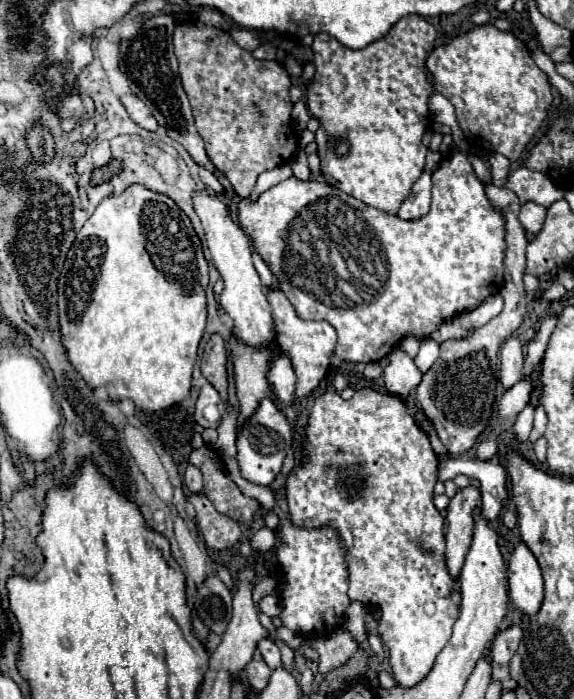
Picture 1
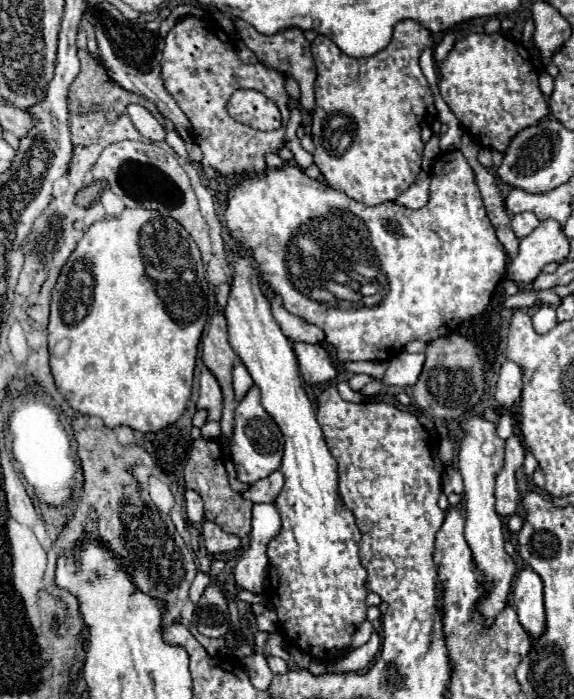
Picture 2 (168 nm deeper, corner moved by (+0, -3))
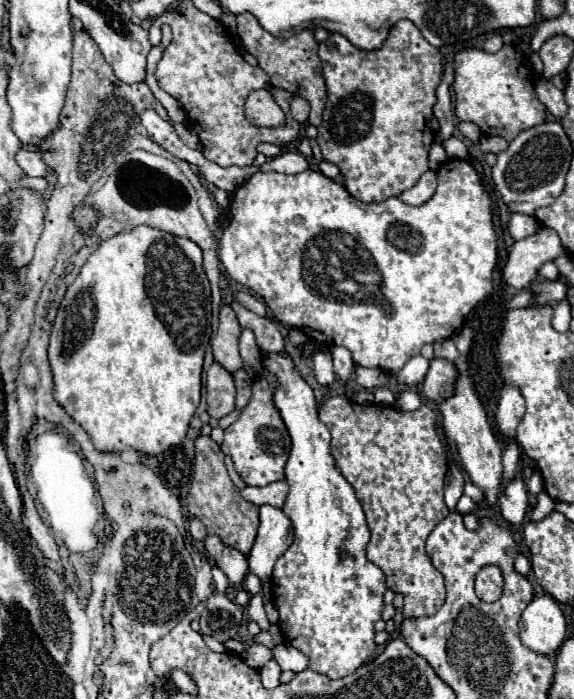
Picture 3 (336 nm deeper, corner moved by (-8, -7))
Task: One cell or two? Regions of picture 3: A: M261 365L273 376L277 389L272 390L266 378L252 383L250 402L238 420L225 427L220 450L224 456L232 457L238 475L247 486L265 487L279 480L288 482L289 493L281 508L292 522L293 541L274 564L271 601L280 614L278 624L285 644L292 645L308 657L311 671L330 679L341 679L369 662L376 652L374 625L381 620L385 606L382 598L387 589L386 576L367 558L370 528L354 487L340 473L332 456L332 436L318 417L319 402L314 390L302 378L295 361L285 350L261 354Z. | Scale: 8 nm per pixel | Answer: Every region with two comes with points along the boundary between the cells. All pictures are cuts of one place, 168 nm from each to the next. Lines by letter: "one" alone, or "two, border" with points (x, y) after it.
A: two, border (273, 390), (273, 405), (279, 412), (290, 438), (289, 454), (284, 467), (285, 479)

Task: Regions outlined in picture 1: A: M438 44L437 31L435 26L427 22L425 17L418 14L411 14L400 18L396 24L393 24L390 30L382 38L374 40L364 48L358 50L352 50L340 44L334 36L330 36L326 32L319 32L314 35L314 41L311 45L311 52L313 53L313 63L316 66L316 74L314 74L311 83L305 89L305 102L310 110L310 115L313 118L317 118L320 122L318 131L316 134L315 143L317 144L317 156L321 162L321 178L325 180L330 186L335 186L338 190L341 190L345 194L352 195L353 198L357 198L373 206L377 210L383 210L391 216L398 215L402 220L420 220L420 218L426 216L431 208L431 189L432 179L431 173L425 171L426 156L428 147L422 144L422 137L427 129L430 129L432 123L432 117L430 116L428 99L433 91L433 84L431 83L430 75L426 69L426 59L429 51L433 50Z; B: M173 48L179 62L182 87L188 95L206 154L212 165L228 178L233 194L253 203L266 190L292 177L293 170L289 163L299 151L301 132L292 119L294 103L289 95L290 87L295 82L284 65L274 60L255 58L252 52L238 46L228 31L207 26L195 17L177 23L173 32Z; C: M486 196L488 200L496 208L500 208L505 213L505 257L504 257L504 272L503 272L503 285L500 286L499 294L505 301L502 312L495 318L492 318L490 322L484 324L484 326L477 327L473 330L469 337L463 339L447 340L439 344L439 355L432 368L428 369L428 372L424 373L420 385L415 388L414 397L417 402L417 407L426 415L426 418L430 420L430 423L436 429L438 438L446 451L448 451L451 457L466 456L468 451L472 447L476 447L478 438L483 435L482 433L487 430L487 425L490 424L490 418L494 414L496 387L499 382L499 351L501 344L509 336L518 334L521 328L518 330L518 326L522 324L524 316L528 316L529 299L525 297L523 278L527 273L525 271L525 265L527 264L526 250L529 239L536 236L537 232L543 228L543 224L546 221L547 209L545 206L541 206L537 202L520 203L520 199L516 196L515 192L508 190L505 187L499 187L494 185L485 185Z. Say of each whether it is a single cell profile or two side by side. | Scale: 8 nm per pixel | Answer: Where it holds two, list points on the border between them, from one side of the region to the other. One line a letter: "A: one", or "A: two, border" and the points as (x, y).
A: two, border (425, 171), (411, 186), (408, 194), (399, 205), (397, 214)
B: two, border (288, 164), (282, 163), (263, 171), (257, 177), (247, 198)
C: two, border (521, 204), (517, 217), (529, 238)

